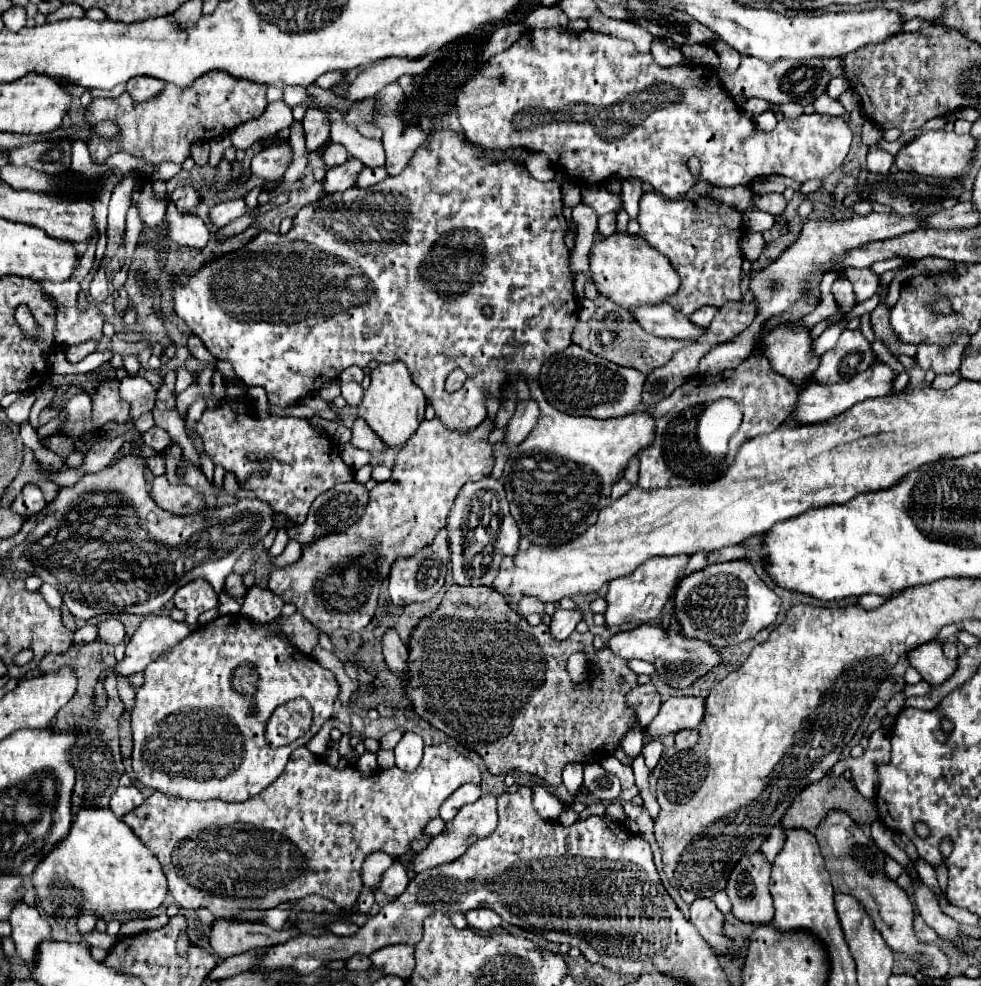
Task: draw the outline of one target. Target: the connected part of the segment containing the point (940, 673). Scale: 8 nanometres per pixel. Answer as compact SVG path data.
M936 641L914 649L914 653L908 655L908 661L922 673L922 679L930 685L946 683L958 669L958 659L946 659L942 655L942 645Z

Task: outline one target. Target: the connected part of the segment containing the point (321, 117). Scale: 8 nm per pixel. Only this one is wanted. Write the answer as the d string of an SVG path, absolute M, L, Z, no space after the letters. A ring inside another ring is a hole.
M308 109L304 119L302 119L302 127L304 127L304 133L306 133L308 151L316 151L324 143L328 143L328 139L330 139L330 121L322 111Z

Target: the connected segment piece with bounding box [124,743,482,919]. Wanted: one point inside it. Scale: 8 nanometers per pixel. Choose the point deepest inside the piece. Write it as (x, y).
(218, 855)

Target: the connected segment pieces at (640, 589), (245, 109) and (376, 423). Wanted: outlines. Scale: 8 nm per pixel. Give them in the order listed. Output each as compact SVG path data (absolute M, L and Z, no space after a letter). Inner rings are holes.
M674 555L674 557L652 557L644 565L640 565L630 577L618 577L608 585L608 609L604 613L606 625L620 625L620 623L636 623L636 621L650 621L656 619L666 605L668 599L674 595L674 587L678 585L680 575L686 571L690 555Z
M210 71L200 75L190 87L176 87L172 83L146 103L138 103L130 93L122 93L118 99L92 99L84 111L84 121L90 127L88 151L94 163L104 163L110 155L126 151L146 163L178 163L182 165L190 157L192 145L204 141L210 133L212 139L230 133L242 123L254 121L264 113L266 107L266 87L254 85L252 81L242 81L224 71ZM102 121L112 121L118 125L118 139L100 137L94 127Z
M402 361L394 363L382 363L378 365L372 375L372 383L364 391L364 399L358 407L358 417L362 417L370 429L388 445L404 445L408 437L418 429L418 425L424 421L424 411L426 411L426 395L422 389L414 387L414 381Z

